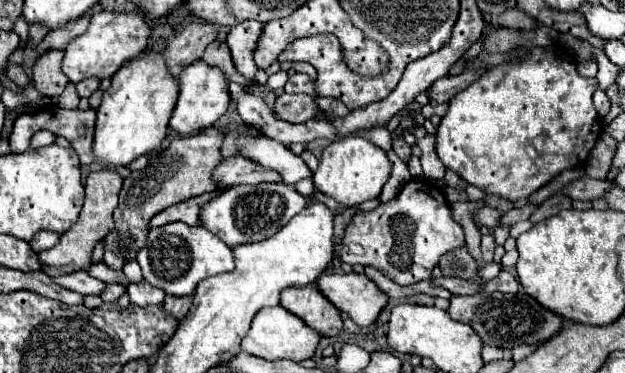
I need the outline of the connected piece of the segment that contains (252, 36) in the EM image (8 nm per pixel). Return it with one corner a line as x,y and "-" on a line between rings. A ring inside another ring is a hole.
245,20
237,26
233,26
227,34
227,46
231,50
231,58
233,58
233,64
237,68
237,72
241,76
245,76
249,82
253,82
255,74
257,74
257,66
253,64
253,58
251,58
251,50
261,34
261,28
263,24
261,22
255,22
255,20

